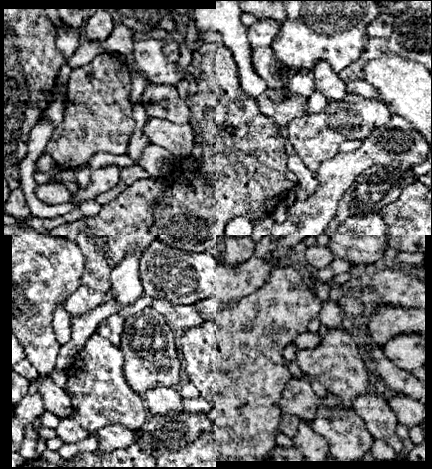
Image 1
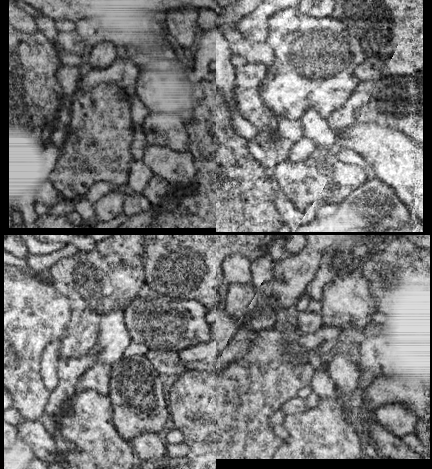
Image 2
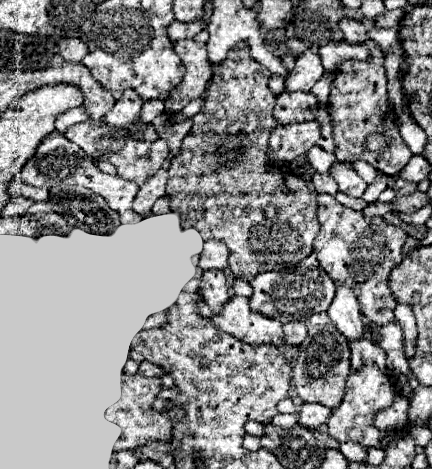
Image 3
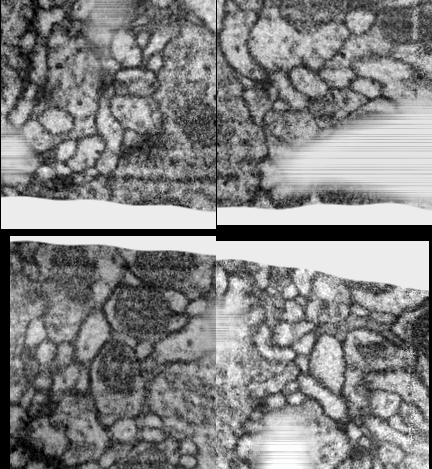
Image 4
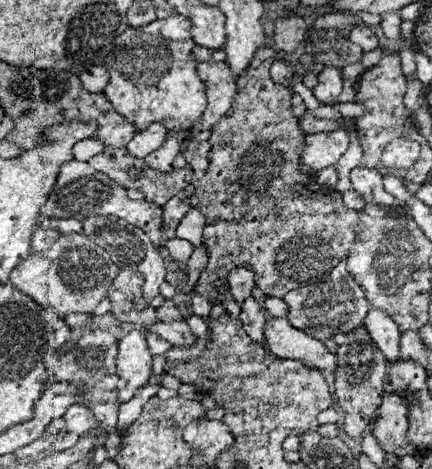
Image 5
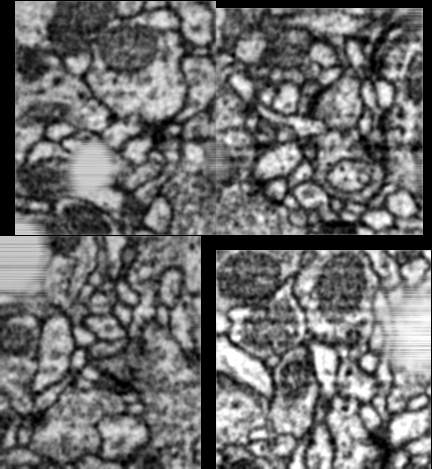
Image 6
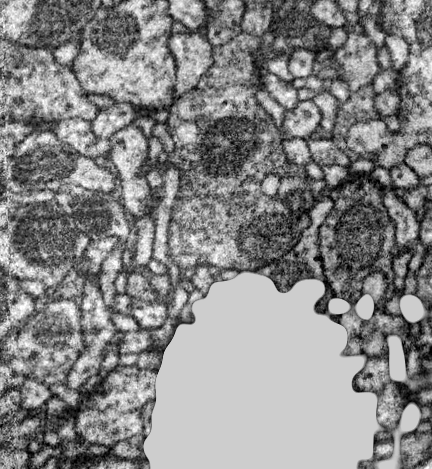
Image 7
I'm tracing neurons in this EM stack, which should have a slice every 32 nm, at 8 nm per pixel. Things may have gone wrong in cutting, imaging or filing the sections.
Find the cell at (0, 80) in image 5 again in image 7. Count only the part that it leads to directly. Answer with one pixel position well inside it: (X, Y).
(19, 82)

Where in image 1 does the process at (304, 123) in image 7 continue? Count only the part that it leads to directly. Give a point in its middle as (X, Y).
(178, 138)

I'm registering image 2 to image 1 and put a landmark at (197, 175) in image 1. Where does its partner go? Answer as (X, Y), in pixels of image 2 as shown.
(199, 205)

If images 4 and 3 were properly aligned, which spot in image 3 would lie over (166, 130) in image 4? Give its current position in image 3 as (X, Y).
(267, 154)

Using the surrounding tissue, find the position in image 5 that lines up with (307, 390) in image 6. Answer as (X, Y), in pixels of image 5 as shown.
(373, 365)

